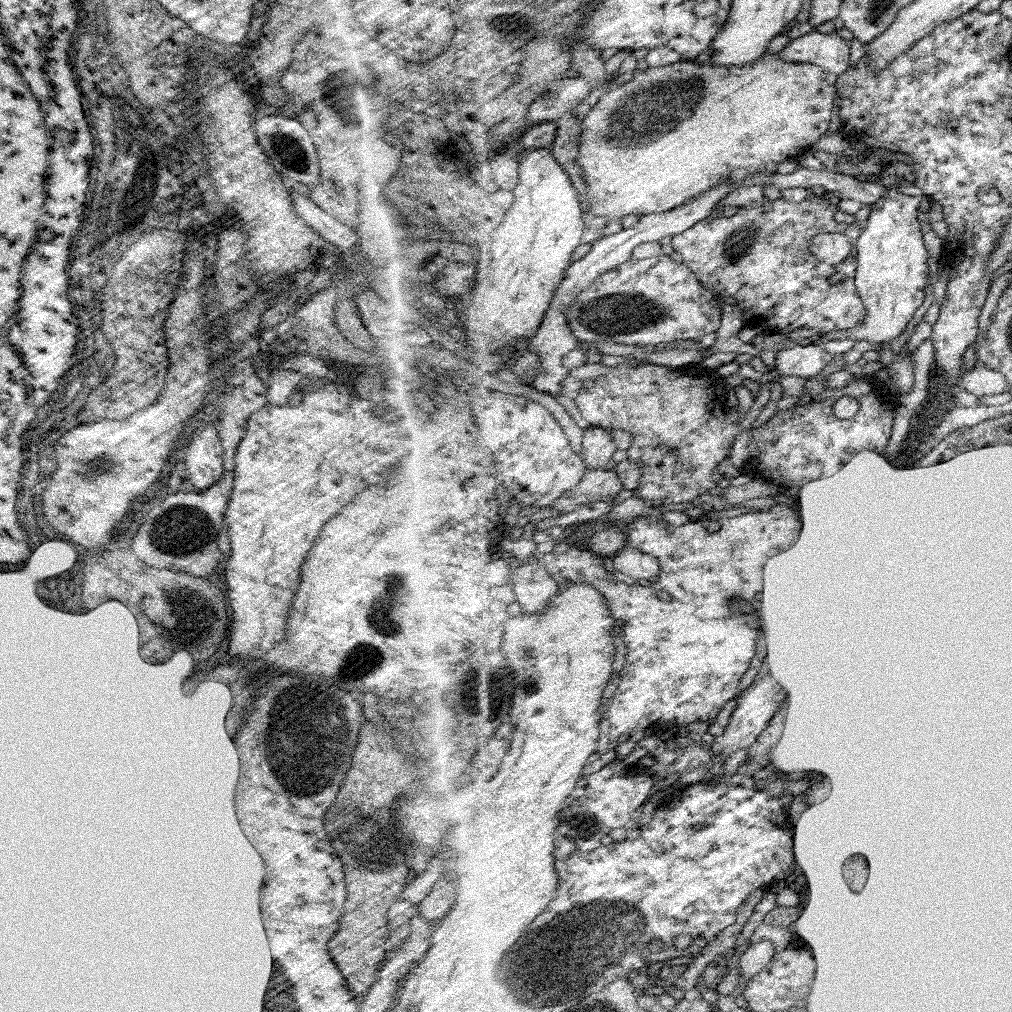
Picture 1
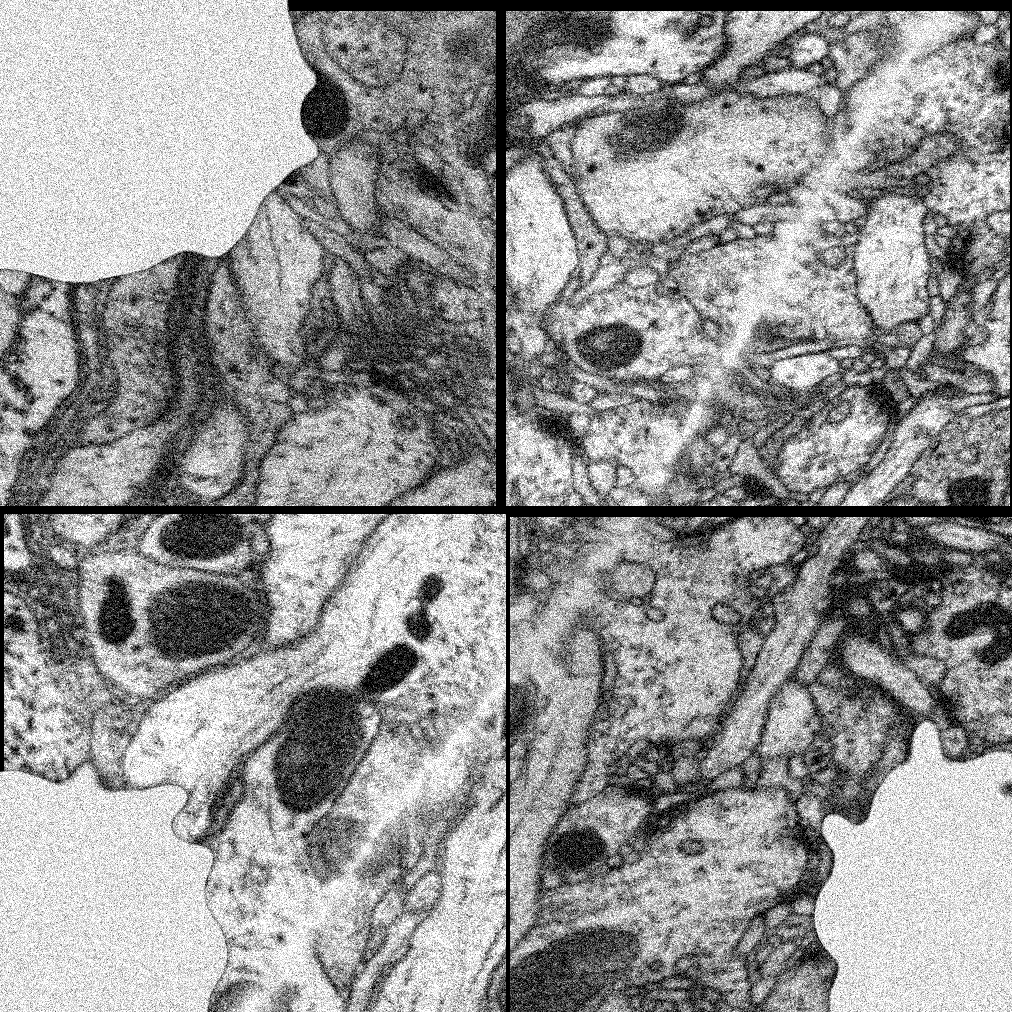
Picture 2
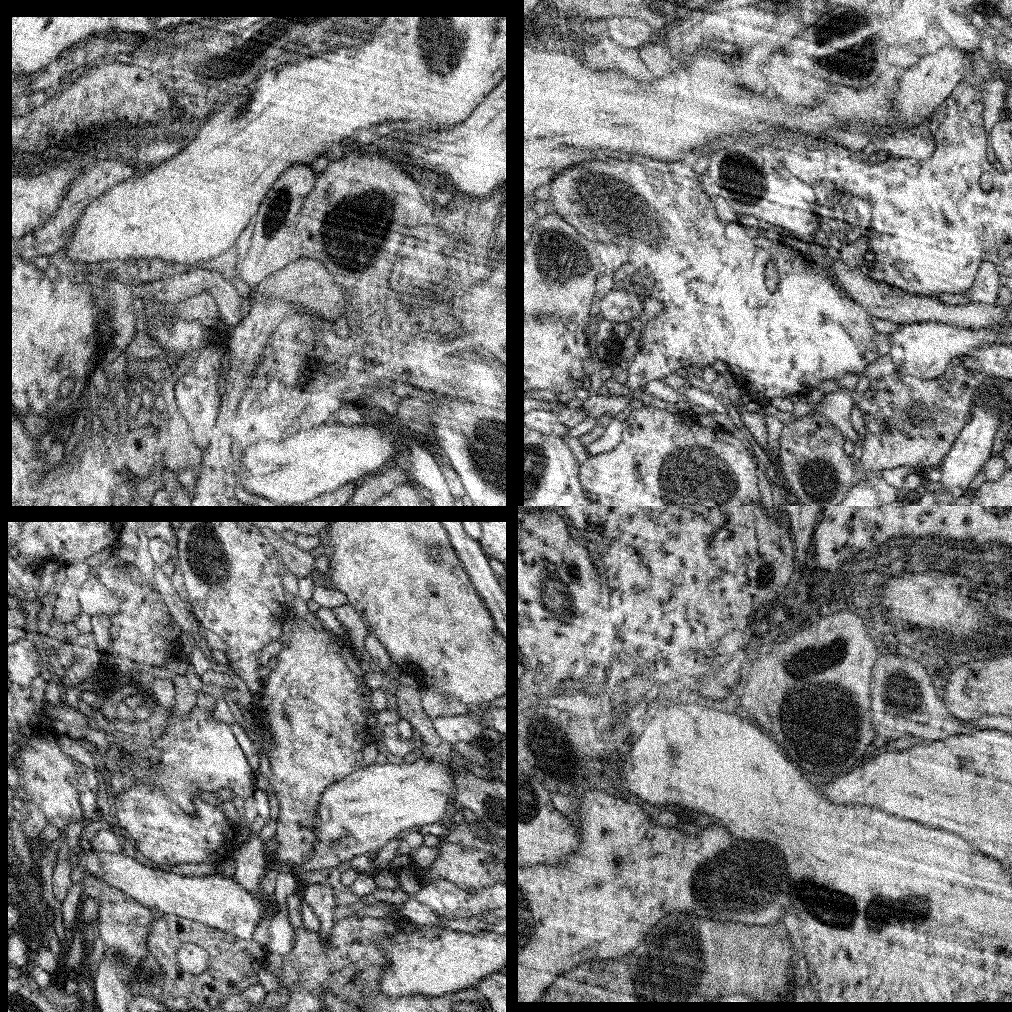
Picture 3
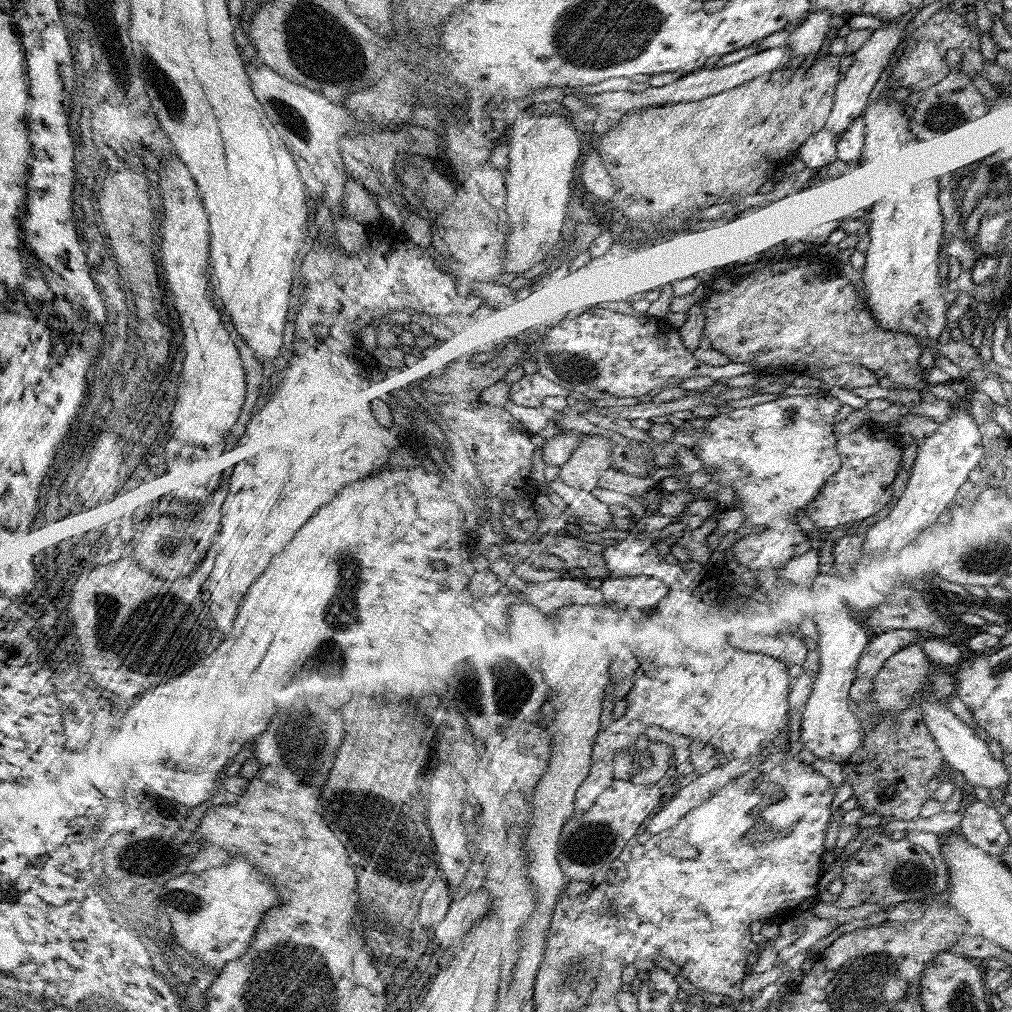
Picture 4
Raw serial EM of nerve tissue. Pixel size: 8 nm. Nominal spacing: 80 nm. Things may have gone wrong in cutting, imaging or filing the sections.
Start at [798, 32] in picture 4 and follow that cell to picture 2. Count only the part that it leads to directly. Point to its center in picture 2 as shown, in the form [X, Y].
[814, 48]

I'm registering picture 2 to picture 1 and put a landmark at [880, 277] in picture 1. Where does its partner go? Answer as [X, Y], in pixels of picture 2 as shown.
[879, 287]

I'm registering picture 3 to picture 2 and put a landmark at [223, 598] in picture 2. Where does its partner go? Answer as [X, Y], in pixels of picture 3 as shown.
[847, 737]

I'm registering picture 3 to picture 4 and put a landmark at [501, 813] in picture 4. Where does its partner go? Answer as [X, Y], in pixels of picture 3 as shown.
[738, 81]

